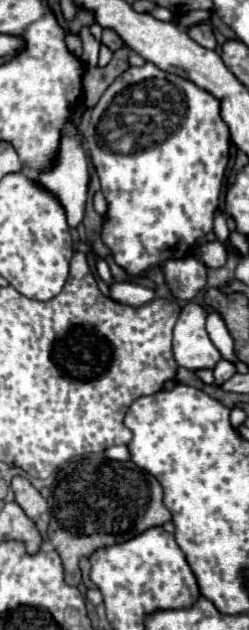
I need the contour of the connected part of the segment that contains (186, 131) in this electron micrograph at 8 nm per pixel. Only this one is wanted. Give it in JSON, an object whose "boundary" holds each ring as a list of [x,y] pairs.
{"boundary":[[[145,63],[143,67],[129,67],[121,77],[117,77],[107,91],[101,95],[99,103],[93,107],[91,111],[91,121],[85,133],[85,141],[91,153],[91,161],[97,169],[97,175],[101,179],[101,191],[107,197],[109,203],[109,211],[107,211],[107,219],[103,225],[103,241],[105,245],[111,249],[113,259],[117,261],[117,265],[121,265],[129,275],[141,275],[145,273],[151,265],[161,265],[165,263],[169,257],[173,257],[173,251],[193,251],[193,245],[205,237],[209,231],[213,231],[213,215],[219,207],[219,191],[221,191],[221,183],[223,183],[223,175],[229,163],[229,149],[231,149],[231,139],[229,139],[229,129],[223,123],[221,115],[219,115],[219,101],[199,89],[195,83],[165,73],[159,67],[155,67],[153,63]]]}

